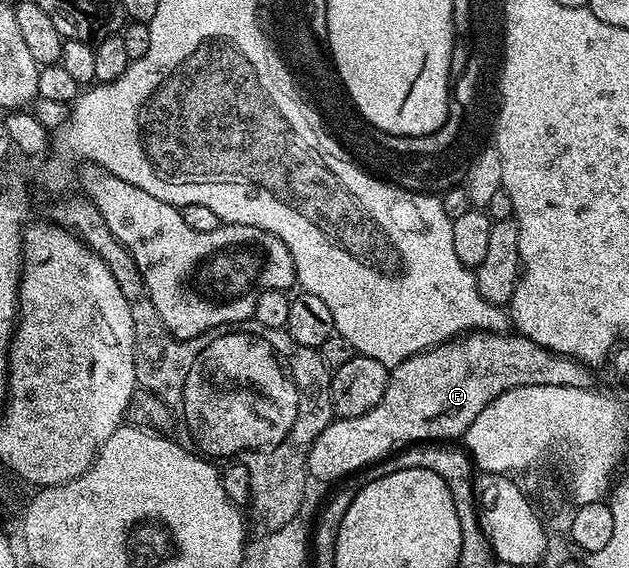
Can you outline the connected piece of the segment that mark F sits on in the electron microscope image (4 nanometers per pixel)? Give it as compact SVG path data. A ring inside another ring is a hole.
M468 332L447 340L445 344L436 344L425 352L417 352L412 358L393 365L384 398L380 398L380 402L376 402L376 406L372 406L368 414L360 414L347 420L335 418L312 442L306 455L307 473L313 479L315 476L318 480L342 480L353 472L361 473L371 464L385 460L391 452L405 445L427 440L450 442L455 439L453 436L465 437L476 414L480 414L480 410L484 410L488 402L500 398L500 394L513 388L548 386L551 389L564 386L590 390L595 387L595 369L591 365L556 354L521 334L510 335L501 332Z

